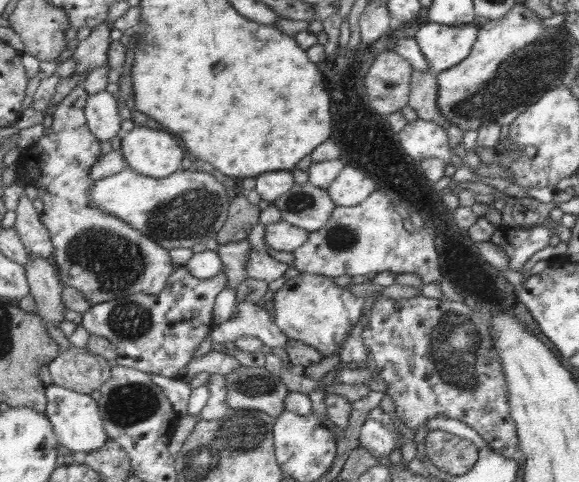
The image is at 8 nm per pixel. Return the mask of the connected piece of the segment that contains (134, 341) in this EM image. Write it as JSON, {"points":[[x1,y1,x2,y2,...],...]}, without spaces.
{"points":[[183,264,173,271,158,294,139,292,92,305,80,324,89,334,103,336,115,345,120,366,173,378,192,360,196,349,215,326,214,303,226,283,227,275,223,271,215,277,199,279]]}

